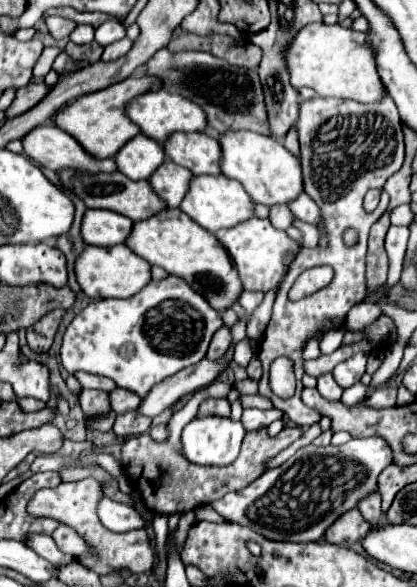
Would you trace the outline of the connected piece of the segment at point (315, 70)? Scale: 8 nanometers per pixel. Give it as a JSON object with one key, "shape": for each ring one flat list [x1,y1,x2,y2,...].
{"shape":[[340,24,304,26,288,50,290,82,296,88,310,86,318,96,350,98,364,104,374,104,388,94,376,70,376,48,368,42,368,32,344,28]]}

